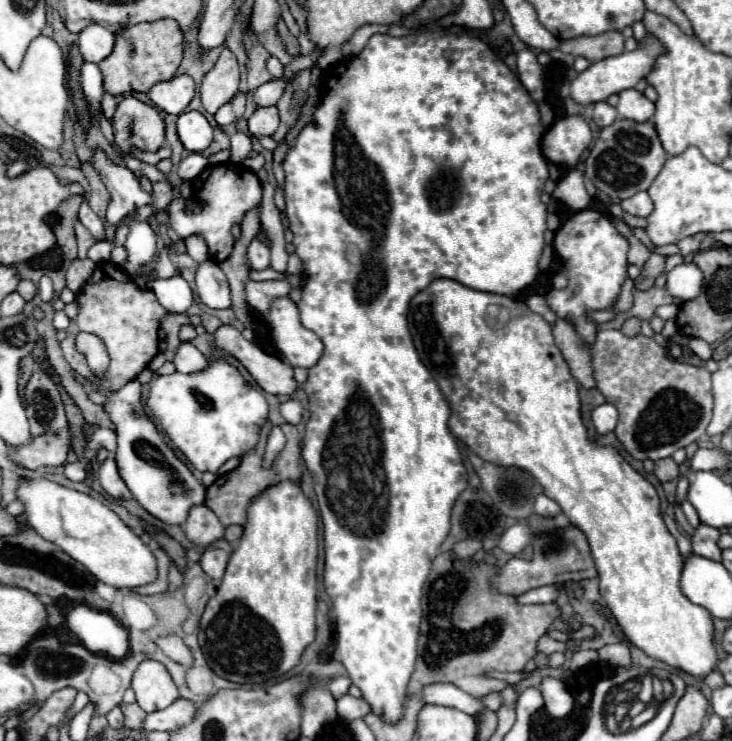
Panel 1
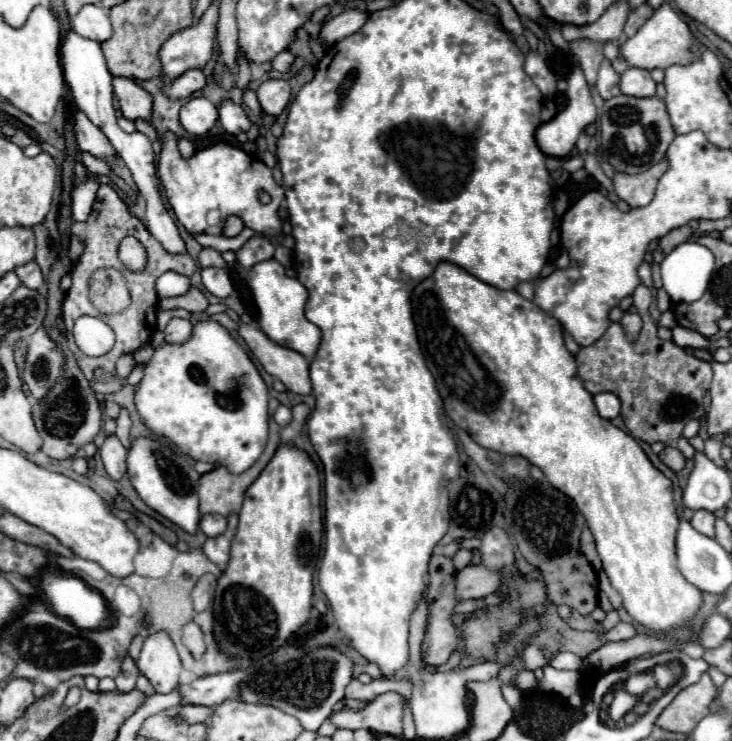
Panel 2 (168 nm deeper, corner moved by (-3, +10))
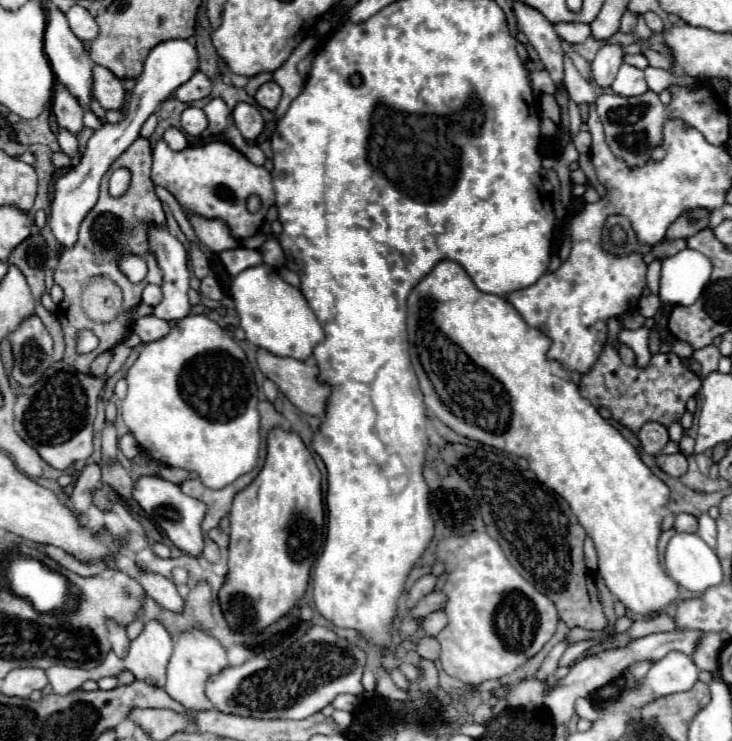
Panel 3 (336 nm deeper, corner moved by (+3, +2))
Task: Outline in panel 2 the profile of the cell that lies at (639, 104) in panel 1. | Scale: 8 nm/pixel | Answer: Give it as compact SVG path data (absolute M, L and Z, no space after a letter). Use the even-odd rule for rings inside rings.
M628 68L620 78L620 90L626 96L634 98L650 98L656 94L656 82L650 78L648 70Z

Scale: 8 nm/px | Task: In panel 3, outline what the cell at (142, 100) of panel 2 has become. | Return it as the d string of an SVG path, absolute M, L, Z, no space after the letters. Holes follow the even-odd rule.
M94 66L92 68L92 94L100 102L102 108L106 110L120 110L124 106L124 86L122 80L116 78L108 68L104 66Z

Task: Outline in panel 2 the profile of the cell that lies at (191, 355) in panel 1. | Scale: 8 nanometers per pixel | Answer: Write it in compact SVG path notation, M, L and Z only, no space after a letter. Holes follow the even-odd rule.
M172 318L164 332L166 332L166 340L168 340L170 344L184 344L184 342L188 342L190 336L192 336L192 324L190 324L190 320Z

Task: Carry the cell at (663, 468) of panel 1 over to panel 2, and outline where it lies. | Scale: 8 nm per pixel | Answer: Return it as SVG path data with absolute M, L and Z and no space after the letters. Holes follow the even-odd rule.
M666 446L666 448L660 452L660 460L662 460L668 468L672 468L674 472L682 470L684 464L686 464L686 458L684 458L682 452L680 452L678 448L674 448L674 446Z

